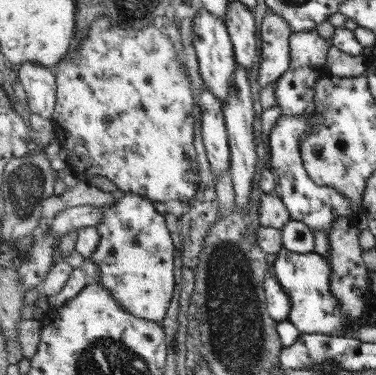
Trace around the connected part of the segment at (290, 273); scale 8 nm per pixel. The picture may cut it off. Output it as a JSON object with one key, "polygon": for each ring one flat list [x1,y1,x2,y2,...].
{"polygon":[[284,248,272,262,277,281,290,295,293,303,289,320,302,334,344,336,352,328,353,318,343,312,339,300,331,291,333,268,327,257,317,253,296,253]]}

